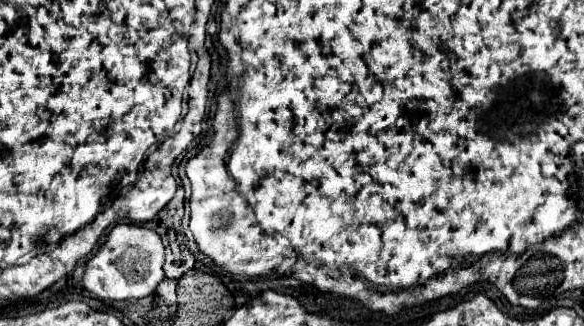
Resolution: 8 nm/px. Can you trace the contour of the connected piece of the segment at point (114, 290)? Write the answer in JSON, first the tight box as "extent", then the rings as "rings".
{"extent":[84,223,164,301],"rings":[[[120,223],[116,225],[102,249],[86,263],[84,287],[102,301],[140,299],[154,293],[156,285],[164,279],[164,245],[162,237],[142,225]]]}

